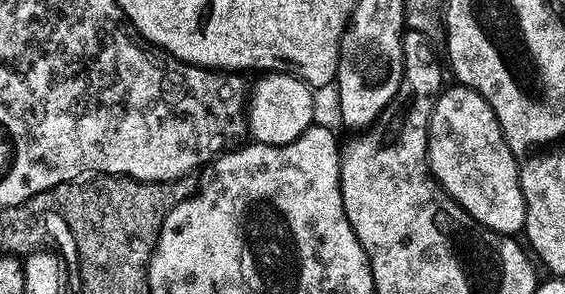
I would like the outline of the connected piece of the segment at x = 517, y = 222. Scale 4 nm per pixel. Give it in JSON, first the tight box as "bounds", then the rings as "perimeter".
{"bounds":[430,85,526,235],"perimeter":[[[461,85],[447,86],[434,100],[434,108],[430,114],[430,126],[434,129],[434,143],[470,143],[470,151],[478,147],[478,151],[486,151],[478,163],[482,163],[482,179],[478,183],[466,183],[466,179],[474,179],[474,171],[470,175],[450,175],[442,190],[470,215],[475,223],[487,227],[489,231],[499,231],[501,235],[514,235],[521,232],[526,225],[526,202],[518,177],[518,163],[510,146],[506,143],[504,133],[496,121],[496,113],[471,87]]]}

